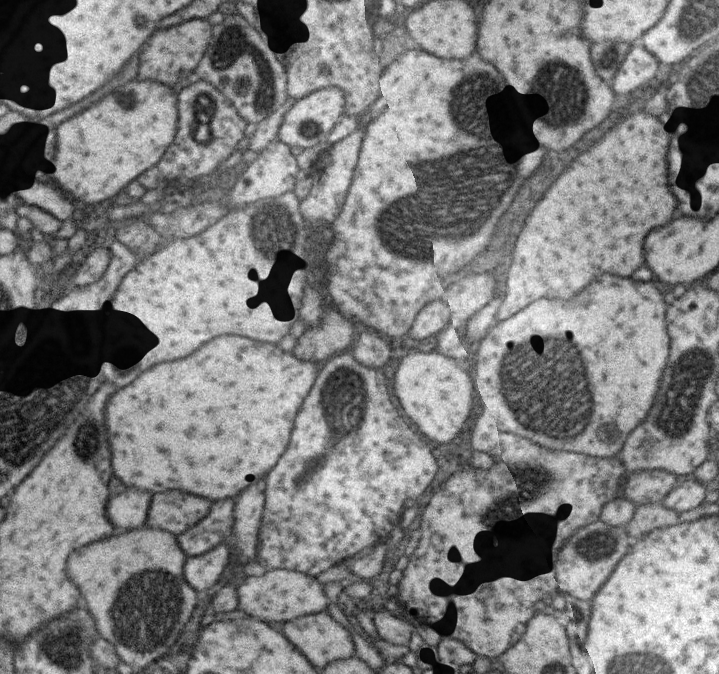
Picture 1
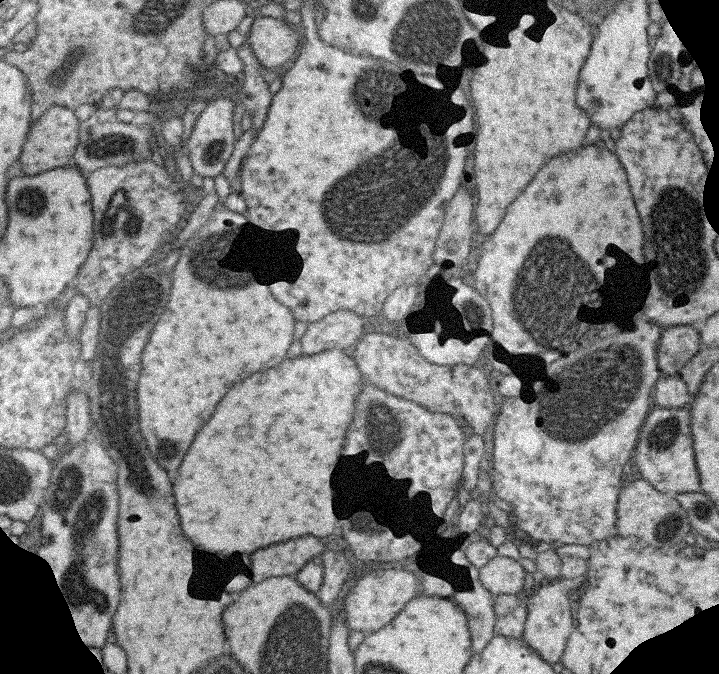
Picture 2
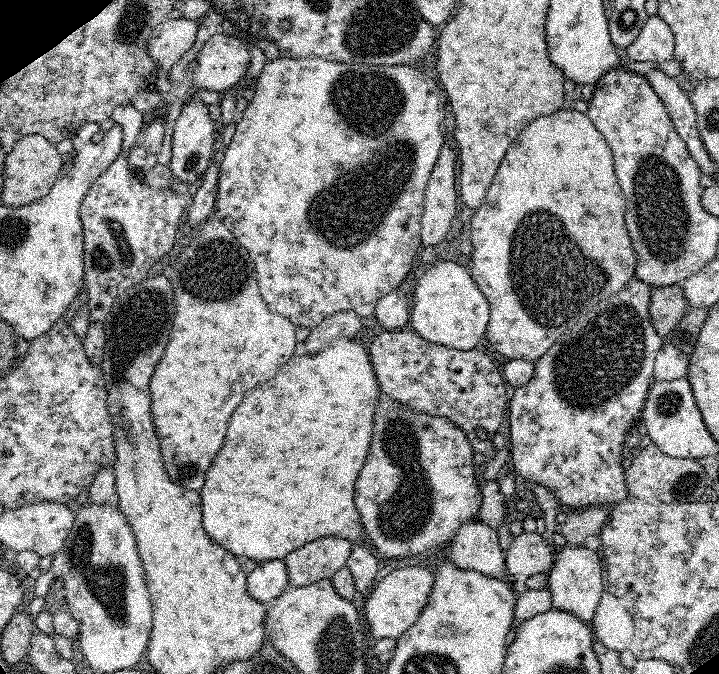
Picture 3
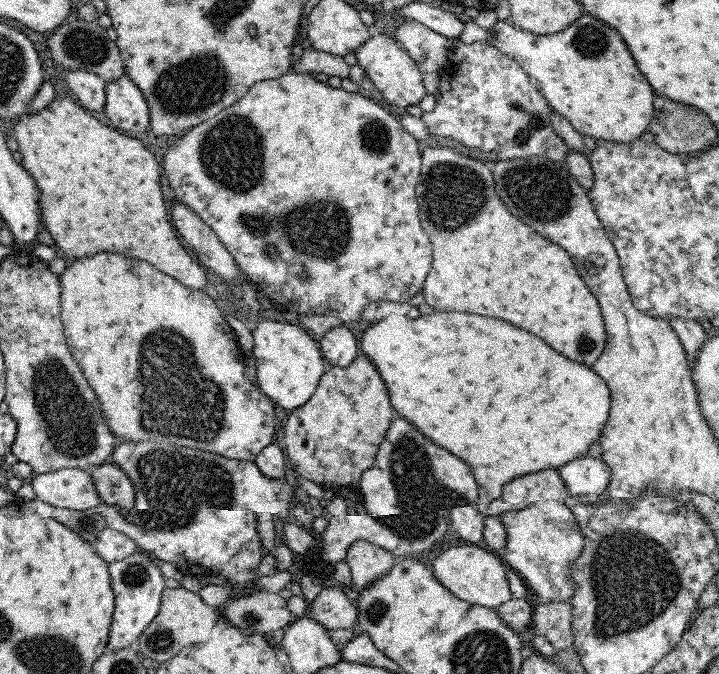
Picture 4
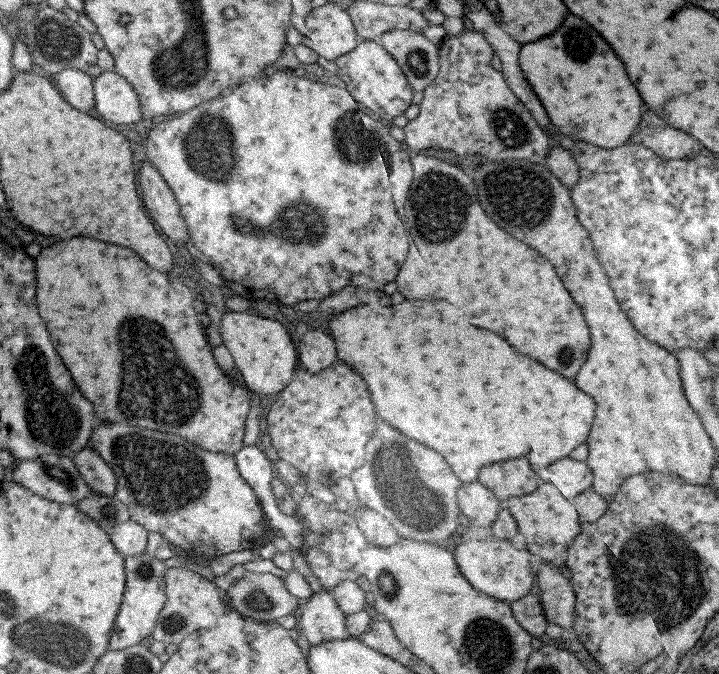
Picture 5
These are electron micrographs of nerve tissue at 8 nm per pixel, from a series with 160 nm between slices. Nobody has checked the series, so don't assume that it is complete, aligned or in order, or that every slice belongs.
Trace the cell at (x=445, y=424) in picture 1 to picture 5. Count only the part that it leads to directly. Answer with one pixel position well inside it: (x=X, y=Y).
(x=263, y=354)

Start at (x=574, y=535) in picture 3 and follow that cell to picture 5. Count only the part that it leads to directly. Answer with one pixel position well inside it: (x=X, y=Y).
(x=262, y=598)

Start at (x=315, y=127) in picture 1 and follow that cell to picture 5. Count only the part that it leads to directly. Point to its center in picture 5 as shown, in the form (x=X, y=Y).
(x=373, y=78)

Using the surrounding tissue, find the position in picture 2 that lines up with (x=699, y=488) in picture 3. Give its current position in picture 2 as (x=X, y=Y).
(x=677, y=529)

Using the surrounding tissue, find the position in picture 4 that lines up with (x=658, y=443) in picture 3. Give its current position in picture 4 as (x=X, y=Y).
(x=159, y=597)

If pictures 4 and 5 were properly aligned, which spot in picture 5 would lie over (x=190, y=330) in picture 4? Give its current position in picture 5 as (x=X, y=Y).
(x=167, y=321)

